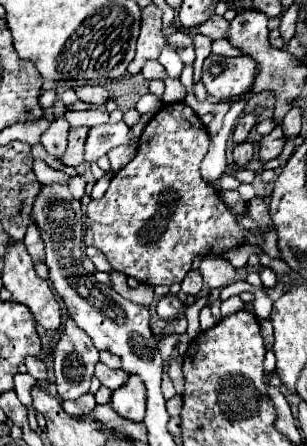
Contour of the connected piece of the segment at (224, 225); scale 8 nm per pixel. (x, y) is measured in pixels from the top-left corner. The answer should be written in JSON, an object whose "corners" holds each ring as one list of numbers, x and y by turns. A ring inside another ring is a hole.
{"corners":[[165,104,145,126,135,158,119,170,101,200,91,200,87,204,87,222,89,230,83,238,83,246,95,246,101,250,111,264,113,270,137,278,149,286,171,286,173,282,181,282,189,272,193,260,197,256,223,256,229,250,235,250,257,238,261,234,245,230,239,224,239,216,223,202,221,194,203,180,201,176,201,160,209,150,211,138,201,122,201,118,185,104]]}

